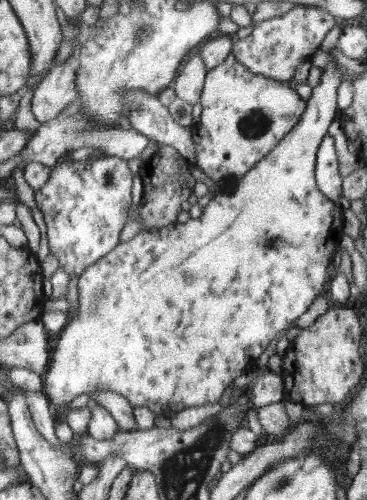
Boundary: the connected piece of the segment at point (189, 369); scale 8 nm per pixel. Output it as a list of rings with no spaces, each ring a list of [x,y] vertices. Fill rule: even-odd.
[[[328,54],[328,61],[321,68],[321,76],[320,81],[316,87],[312,87],[311,96],[307,100],[307,109],[303,112],[303,115],[300,116],[300,121],[296,124],[296,127],[263,159],[260,160],[258,164],[255,165],[254,168],[251,169],[250,172],[247,173],[246,176],[243,177],[242,180],[239,180],[239,184],[236,187],[234,193],[226,193],[223,195],[219,192],[216,192],[211,201],[207,204],[206,207],[202,209],[203,214],[197,219],[190,219],[186,224],[176,222],[174,225],[168,225],[164,228],[154,228],[152,230],[146,230],[140,232],[136,236],[134,236],[127,243],[122,243],[118,245],[111,253],[108,253],[108,256],[102,257],[96,264],[88,267],[86,271],[80,278],[80,305],[79,309],[75,311],[75,313],[70,313],[69,315],[69,323],[66,328],[64,328],[64,332],[60,333],[60,339],[57,341],[57,346],[53,351],[53,356],[51,358],[51,362],[49,363],[49,373],[44,375],[43,380],[45,381],[45,391],[48,399],[51,401],[51,412],[54,414],[56,409],[60,409],[62,405],[66,405],[66,403],[70,403],[70,401],[74,401],[76,397],[80,397],[81,393],[87,394],[92,399],[96,390],[109,389],[110,391],[119,393],[124,395],[130,400],[130,403],[135,408],[141,407],[149,407],[155,414],[160,413],[172,413],[172,411],[182,411],[183,409],[189,407],[198,407],[205,406],[206,404],[214,404],[219,403],[228,398],[228,392],[230,385],[232,385],[232,381],[236,381],[241,374],[247,372],[249,368],[253,368],[254,363],[268,347],[270,347],[270,343],[274,341],[274,339],[278,339],[282,331],[288,330],[288,327],[308,309],[308,305],[314,301],[314,297],[320,293],[320,289],[322,289],[322,285],[324,285],[324,281],[326,281],[326,268],[328,266],[328,262],[330,262],[330,255],[334,253],[334,249],[338,247],[338,241],[340,241],[340,231],[342,231],[342,215],[340,215],[341,207],[336,207],[331,200],[327,197],[324,197],[323,193],[320,193],[319,189],[316,189],[315,185],[315,160],[317,155],[317,150],[319,149],[319,144],[323,141],[323,137],[327,135],[326,128],[330,125],[330,122],[334,119],[334,111],[338,107],[336,105],[336,87],[340,83],[342,79],[343,69],[335,63],[335,59]]]

